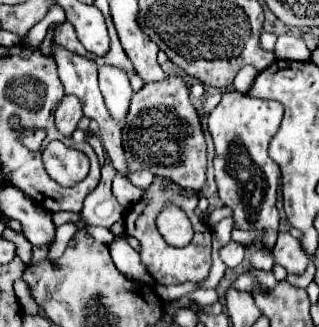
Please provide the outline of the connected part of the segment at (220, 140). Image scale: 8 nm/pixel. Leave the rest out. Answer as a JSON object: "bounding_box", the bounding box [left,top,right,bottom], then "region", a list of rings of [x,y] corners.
{"bounding_box":[207,92,283,246],"region":[[[225,92],[221,102],[211,110],[207,118],[207,130],[213,136],[215,142],[215,180],[219,186],[219,198],[223,204],[227,204],[233,210],[233,222],[235,228],[251,230],[251,228],[263,228],[267,234],[263,236],[265,246],[273,246],[277,240],[277,188],[279,188],[279,166],[269,158],[267,146],[273,134],[279,130],[279,122],[283,118],[283,106],[273,100],[255,100],[239,92]]]}

